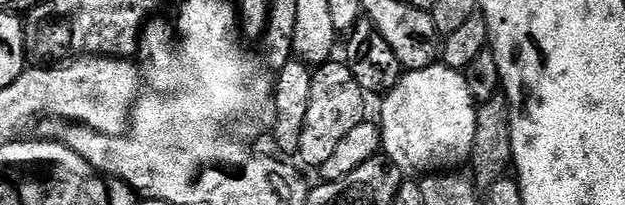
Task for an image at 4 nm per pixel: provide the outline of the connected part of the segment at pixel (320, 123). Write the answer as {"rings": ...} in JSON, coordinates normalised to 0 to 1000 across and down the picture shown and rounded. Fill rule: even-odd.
{"rings":[[[528,288],[501,337],[498,488],[491,502],[491,580],[485,600],[485,663],[478,678],[474,741],[485,800],[510,815],[523,795],[523,776],[530,776],[546,683],[563,629],[574,620],[574,600],[587,585],[584,488],[584,434],[574,424],[568,366],[562,366],[562,327],[550,293]]]}

